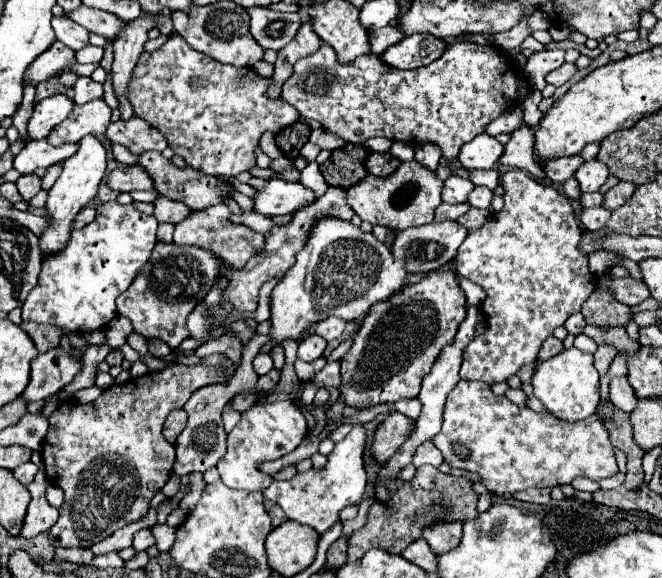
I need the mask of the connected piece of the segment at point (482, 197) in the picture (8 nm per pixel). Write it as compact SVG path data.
M477 186L473 188L473 192L467 196L467 202L475 208L489 208L491 204L491 198L493 198L493 192L485 186Z

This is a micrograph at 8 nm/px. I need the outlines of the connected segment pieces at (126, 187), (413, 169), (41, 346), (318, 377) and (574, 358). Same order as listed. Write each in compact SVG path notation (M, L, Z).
M127 166L111 170L105 178L107 186L115 192L133 192L133 190L153 190L153 180L149 174L141 170L141 166Z
M411 160L401 162L397 170L387 178L367 174L365 180L347 188L347 204L361 220L373 226L379 224L405 230L411 226L423 226L433 222L433 212L441 204L441 188L443 182L437 178L433 170L425 168L417 160Z
M21 322L19 324L29 338L35 342L39 352L47 352L49 348L59 346L59 338L61 338L61 330L57 326L47 326L47 324L35 324L35 322Z
M327 362L321 372L317 372L311 382L317 388L337 388L341 384L341 374L339 374L339 362Z
M577 348L563 350L561 354L539 362L531 378L533 394L541 400L541 404L559 420L577 422L595 414L599 404L599 372L593 366L593 354L581 352Z

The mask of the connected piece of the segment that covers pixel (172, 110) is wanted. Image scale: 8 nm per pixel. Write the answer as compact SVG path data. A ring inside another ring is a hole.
M171 34L169 40L155 52L143 52L137 66L133 68L127 100L133 106L135 116L143 118L151 126L155 126L169 142L169 148L181 156L187 166L207 174L207 176L237 176L255 166L253 150L259 146L259 138L263 132L277 134L281 128L297 122L299 114L289 104L267 98L269 80L253 72L251 68L235 68L229 64L221 64L197 50L193 50L181 36Z

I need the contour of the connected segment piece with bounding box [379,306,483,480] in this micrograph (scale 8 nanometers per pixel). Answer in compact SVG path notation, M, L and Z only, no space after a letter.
M469 306L467 308L467 316L465 320L461 322L461 328L457 330L457 336L455 336L455 342L445 348L445 352L441 352L441 356L437 358L437 364L433 366L433 372L429 372L429 376L425 376L423 384L421 384L421 392L419 392L419 402L421 402L421 416L415 420L411 432L409 432L409 438L401 444L401 448L397 450L397 454L381 468L379 472L379 480L395 480L397 478L397 472L405 466L405 464L411 464L413 460L413 454L415 454L415 448L419 444L423 444L425 440L431 440L439 430L441 430L441 416L443 416L443 406L445 406L445 398L447 394L453 390L453 386L461 380L459 378L459 366L461 366L461 356L463 356L463 350L465 346L469 344L469 340L475 338L475 324L483 318L479 306Z

